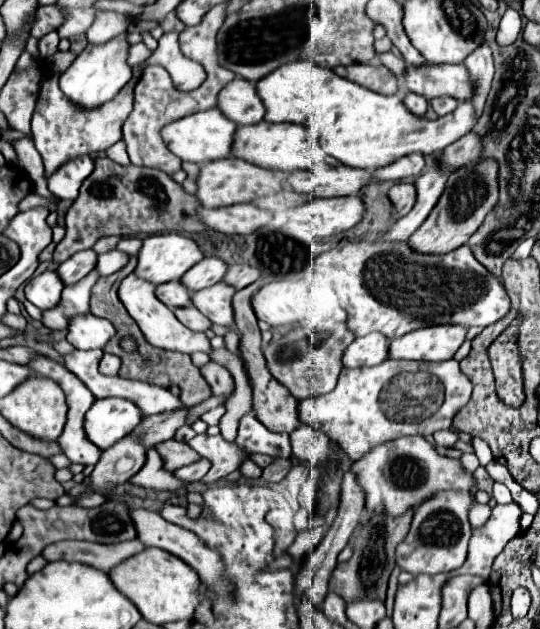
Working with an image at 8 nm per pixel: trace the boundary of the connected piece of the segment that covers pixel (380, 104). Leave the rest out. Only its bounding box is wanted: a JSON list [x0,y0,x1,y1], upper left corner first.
[257,60,475,170]

